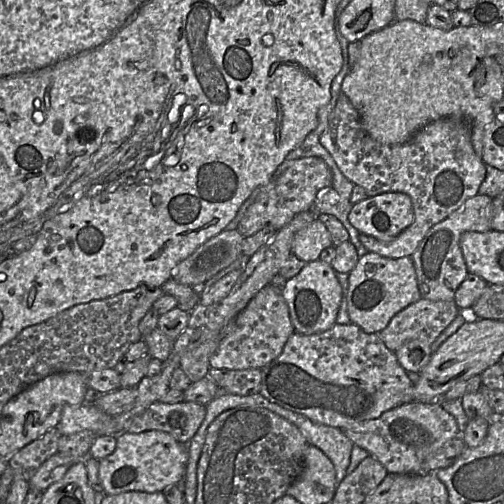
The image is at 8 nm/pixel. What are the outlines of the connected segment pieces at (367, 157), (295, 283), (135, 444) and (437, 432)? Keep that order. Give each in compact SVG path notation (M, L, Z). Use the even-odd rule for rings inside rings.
M343 93L339 94L328 116L320 142L341 172L353 184L363 187L368 196L402 192L410 197L414 219L397 237L381 241L367 234L359 235L368 252L388 258L411 257L434 225L478 194L486 176L486 164L473 149L468 123L451 118L440 119L423 127L405 143L384 145L375 141L362 127L356 109Z
M316 260L307 263L293 278L287 280L282 295L288 304L295 333L311 335L324 332L336 324L342 299L342 288L330 264Z
M160 430L141 433L123 432L117 435L115 451L99 460L102 492L106 495L129 491L162 492L183 479L188 457L188 444L178 442L167 432Z
M439 402L403 404L385 411L378 418L343 429L354 443L374 456L388 474L424 475L422 464L435 454L447 441L457 437L459 429L455 418Z

